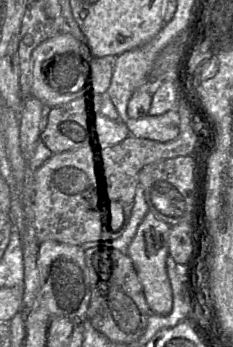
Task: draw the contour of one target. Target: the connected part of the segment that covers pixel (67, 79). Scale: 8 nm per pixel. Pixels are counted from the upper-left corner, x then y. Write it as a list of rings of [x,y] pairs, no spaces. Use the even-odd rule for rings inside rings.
[[[67,33],[40,43],[32,52],[32,95],[45,106],[55,107],[86,94],[105,94],[110,87],[117,56],[96,57],[87,43]]]

